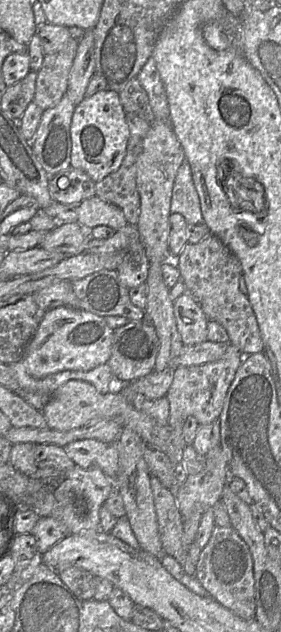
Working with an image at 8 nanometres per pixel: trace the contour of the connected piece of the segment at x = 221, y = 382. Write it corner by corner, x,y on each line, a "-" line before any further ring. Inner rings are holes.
232,344
217,361
195,366
181,366
174,369
174,379
167,393
170,403
169,425
183,425
190,416
195,417
200,425
218,420
223,404
232,384
235,374
240,367
244,355

